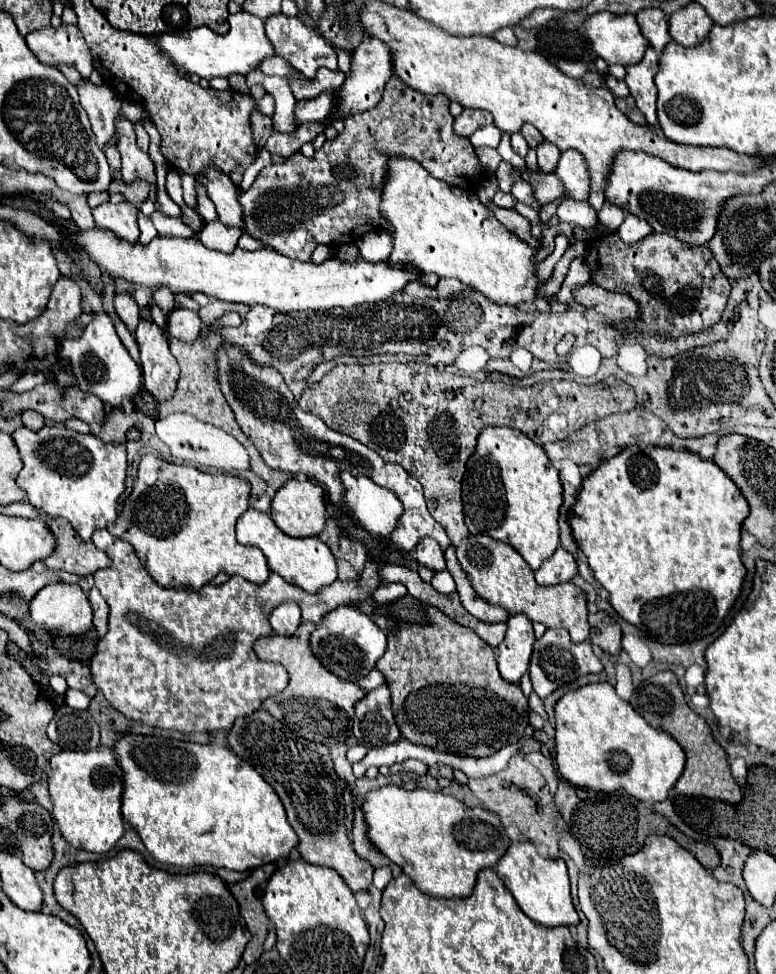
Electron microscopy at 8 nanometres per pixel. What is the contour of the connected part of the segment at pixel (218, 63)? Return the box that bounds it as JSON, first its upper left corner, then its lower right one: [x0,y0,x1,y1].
[157,11,275,79]

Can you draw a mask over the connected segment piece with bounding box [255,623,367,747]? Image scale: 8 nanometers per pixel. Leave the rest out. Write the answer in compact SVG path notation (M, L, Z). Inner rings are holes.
M301 623L297 633L293 637L279 637L271 635L267 639L259 639L255 643L255 653L263 661L273 661L283 665L289 671L289 685L279 695L267 699L263 703L263 709L269 711L275 719L279 719L283 725L287 725L297 735L311 739L315 743L323 743L327 747L345 743L351 735L353 727L353 707L359 699L367 695L357 683L339 679L335 673L327 671L319 659L313 655L309 637L311 631L315 631L315 623ZM345 711L345 713L339 713Z

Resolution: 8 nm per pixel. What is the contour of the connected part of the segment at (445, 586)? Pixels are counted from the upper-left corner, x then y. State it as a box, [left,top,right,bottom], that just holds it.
[431,569,455,593]

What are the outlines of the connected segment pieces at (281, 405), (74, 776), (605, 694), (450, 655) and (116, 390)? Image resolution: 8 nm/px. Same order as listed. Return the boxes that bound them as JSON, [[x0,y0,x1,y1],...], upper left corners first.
[[217,345,451,551],[49,745,125,853],[555,683,685,801],[377,605,529,757],[61,313,141,409]]

